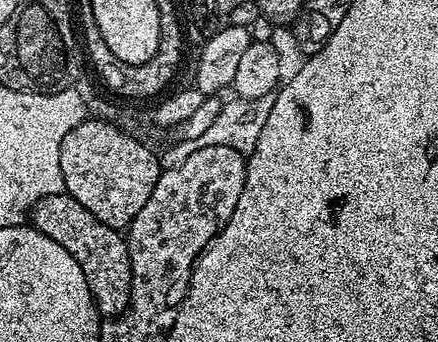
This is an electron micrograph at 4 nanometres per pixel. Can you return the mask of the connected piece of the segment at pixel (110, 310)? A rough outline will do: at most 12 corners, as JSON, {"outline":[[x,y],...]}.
{"outline":[[65,193],[30,212],[82,269],[97,312],[130,305],[128,240]]}

